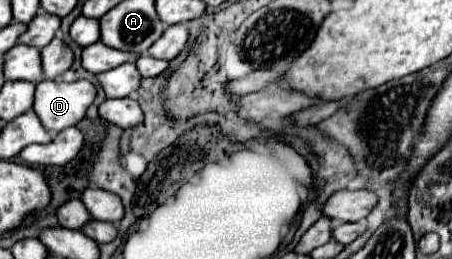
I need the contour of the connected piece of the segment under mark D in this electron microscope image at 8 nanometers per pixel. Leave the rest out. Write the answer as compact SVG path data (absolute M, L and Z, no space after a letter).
M86 79L72 83L40 81L36 85L32 111L38 115L42 127L50 135L56 135L84 119L84 113L94 97L96 87Z

